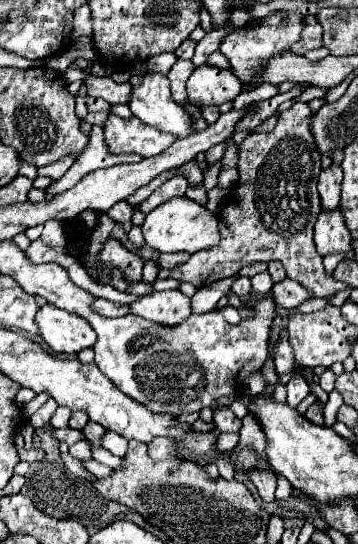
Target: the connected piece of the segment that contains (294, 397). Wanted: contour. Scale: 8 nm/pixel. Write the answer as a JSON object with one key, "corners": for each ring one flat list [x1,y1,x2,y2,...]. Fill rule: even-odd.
{"corners":[[298,373,292,375,286,389,288,389,288,405,290,407,298,407,298,403,310,393,310,387,308,387,306,379,302,375,298,375]]}

